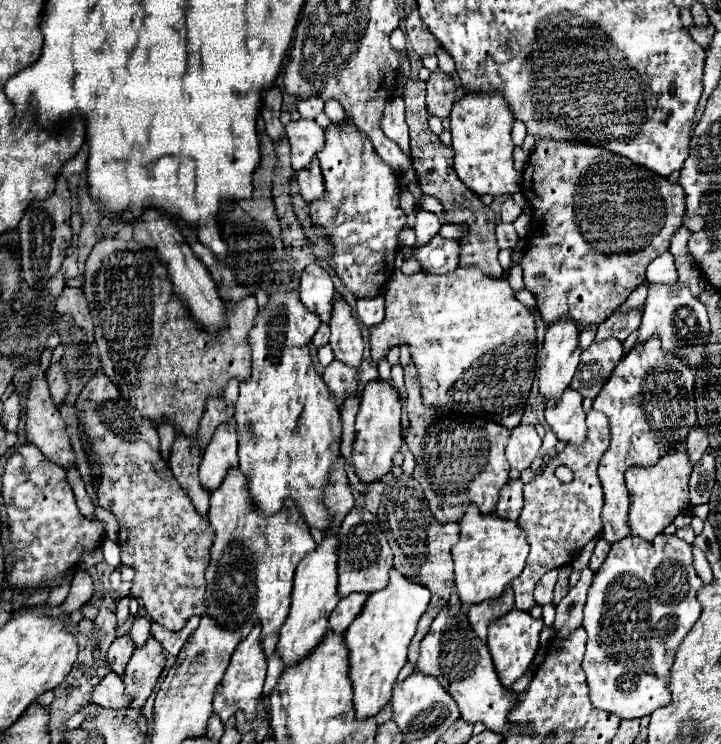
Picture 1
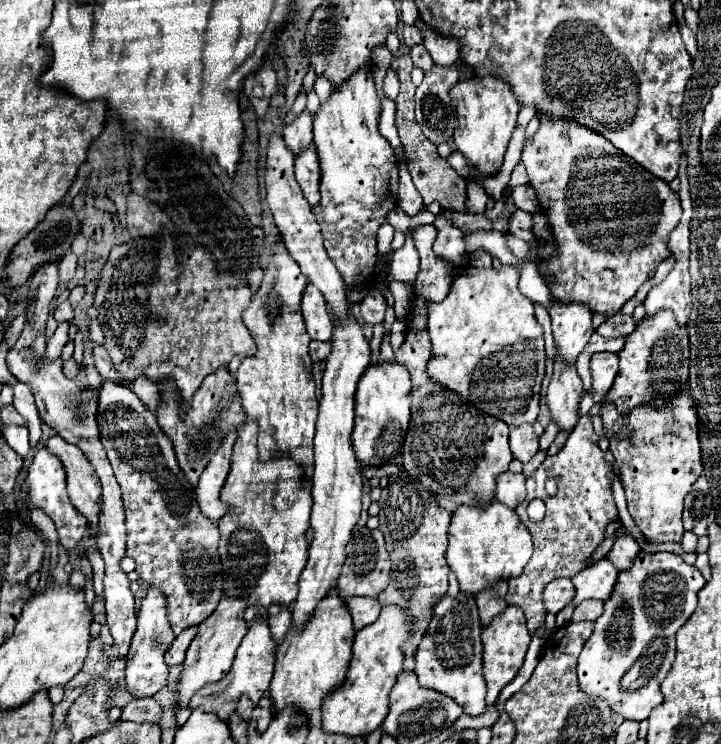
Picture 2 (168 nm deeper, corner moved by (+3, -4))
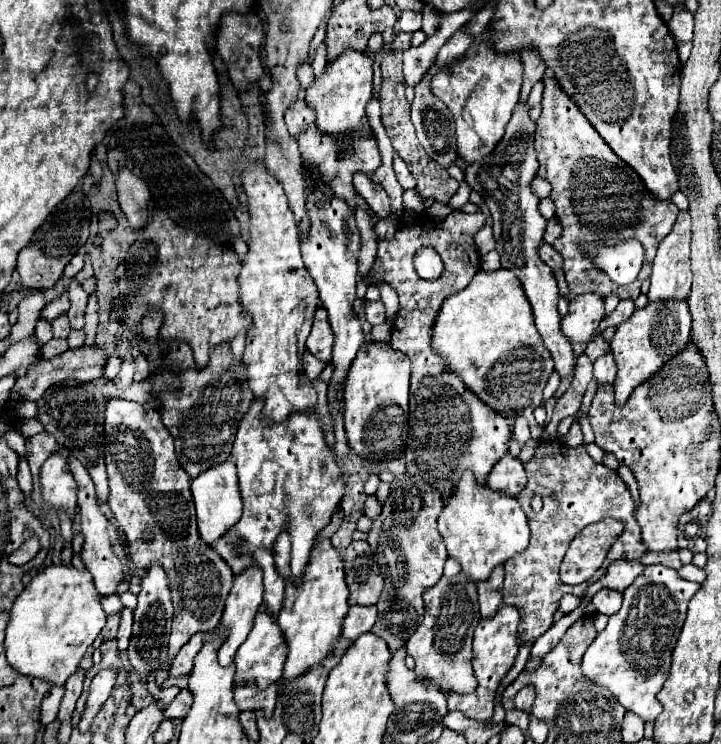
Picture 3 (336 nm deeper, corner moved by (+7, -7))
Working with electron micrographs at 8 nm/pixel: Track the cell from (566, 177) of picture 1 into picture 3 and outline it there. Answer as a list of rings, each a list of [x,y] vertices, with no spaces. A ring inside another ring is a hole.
[[[552,71],[544,73],[542,115],[536,123],[534,149],[540,163],[536,177],[542,177],[552,185],[550,199],[556,207],[556,219],[562,223],[562,235],[552,243],[552,247],[564,259],[568,299],[582,293],[596,293],[600,297],[616,293],[620,299],[634,301],[640,295],[642,279],[650,277],[656,245],[668,235],[668,231],[672,231],[678,207],[672,201],[654,197],[642,183],[640,175],[614,155],[608,143],[584,119],[580,109],[564,95],[564,91],[560,91],[560,87],[556,87]],[[628,239],[642,243],[644,265],[634,283],[620,287],[594,265],[584,245],[616,245]]]

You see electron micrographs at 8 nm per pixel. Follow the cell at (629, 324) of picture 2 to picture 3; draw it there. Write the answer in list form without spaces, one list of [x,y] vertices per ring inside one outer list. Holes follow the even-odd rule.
[[[598,333],[598,335],[594,335],[594,339],[588,343],[588,347],[586,347],[586,355],[594,361],[594,359],[598,359],[600,355],[606,355],[610,351],[610,343],[602,337],[602,333]]]

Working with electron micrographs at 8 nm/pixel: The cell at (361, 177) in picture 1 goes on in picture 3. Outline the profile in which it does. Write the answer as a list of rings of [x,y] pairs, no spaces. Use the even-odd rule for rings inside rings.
[[[344,51],[334,63],[326,67],[320,79],[306,89],[306,101],[316,113],[316,127],[324,135],[360,135],[374,137],[370,127],[366,105],[372,99],[372,59],[360,51]]]

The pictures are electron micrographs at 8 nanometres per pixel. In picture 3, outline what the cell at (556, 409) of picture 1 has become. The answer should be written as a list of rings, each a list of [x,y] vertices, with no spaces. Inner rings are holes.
[[[518,105],[512,113],[502,141],[482,161],[466,167],[464,181],[470,189],[480,191],[486,205],[490,207],[496,251],[502,259],[502,267],[510,269],[522,281],[524,293],[536,317],[538,333],[544,341],[544,347],[552,353],[554,369],[562,379],[568,379],[574,373],[574,351],[572,345],[564,341],[564,335],[560,335],[560,315],[556,309],[558,285],[552,269],[536,255],[536,245],[540,245],[542,241],[546,219],[538,211],[538,197],[530,191],[530,181],[536,177],[536,151],[532,147],[532,131],[534,123],[528,119],[528,107]]]

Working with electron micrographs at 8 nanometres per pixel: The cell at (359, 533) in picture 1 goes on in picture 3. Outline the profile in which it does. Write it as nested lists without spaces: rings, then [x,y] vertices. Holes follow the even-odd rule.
[[[352,541],[344,557],[346,585],[350,589],[350,605],[376,605],[380,599],[384,579],[380,567],[366,541]]]

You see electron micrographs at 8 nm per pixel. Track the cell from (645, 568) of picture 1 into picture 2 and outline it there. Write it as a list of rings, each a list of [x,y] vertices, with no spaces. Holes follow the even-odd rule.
[[[640,552],[630,570],[620,572],[604,614],[596,620],[592,638],[578,658],[580,688],[608,700],[610,708],[628,720],[646,720],[662,704],[660,684],[676,656],[676,632],[696,608],[704,576],[670,552]]]

